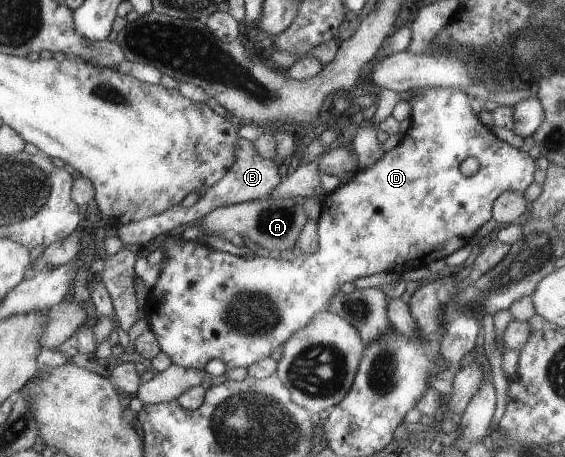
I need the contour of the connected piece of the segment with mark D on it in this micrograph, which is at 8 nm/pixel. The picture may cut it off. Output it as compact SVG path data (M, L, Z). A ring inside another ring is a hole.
M418 88L414 90L417 93L408 99L411 107L411 114L409 115L410 125L405 133L402 134L400 141L392 149L384 152L375 162L372 162L370 167L354 171L350 180L339 184L336 189L323 195L317 209L317 216L315 217L319 239L316 253L308 255L292 252L291 254L282 255L277 258L254 257L253 259L244 259L231 255L228 252L222 252L210 247L206 248L199 240L182 240L178 235L166 235L165 242L163 243L161 269L156 282L149 290L143 310L148 322L148 328L156 338L159 348L168 355L172 364L183 368L202 370L207 361L210 361L212 358L218 358L226 365L226 369L235 367L247 368L251 363L270 356L275 347L285 342L297 329L304 327L317 311L326 310L325 303L338 290L338 285L352 282L356 278L369 276L378 272L408 271L416 267L427 266L434 259L445 258L453 251L464 247L474 237L479 227L491 218L491 207L498 195L506 190L523 191L533 180L532 173L534 173L535 165L532 157L528 152L521 151L520 148L516 148L498 139L490 128L484 126L478 120L477 114L470 108L468 104L470 97L464 92L456 88ZM472 156L477 159L479 167L474 175L467 177L460 173L458 165L466 157Z

